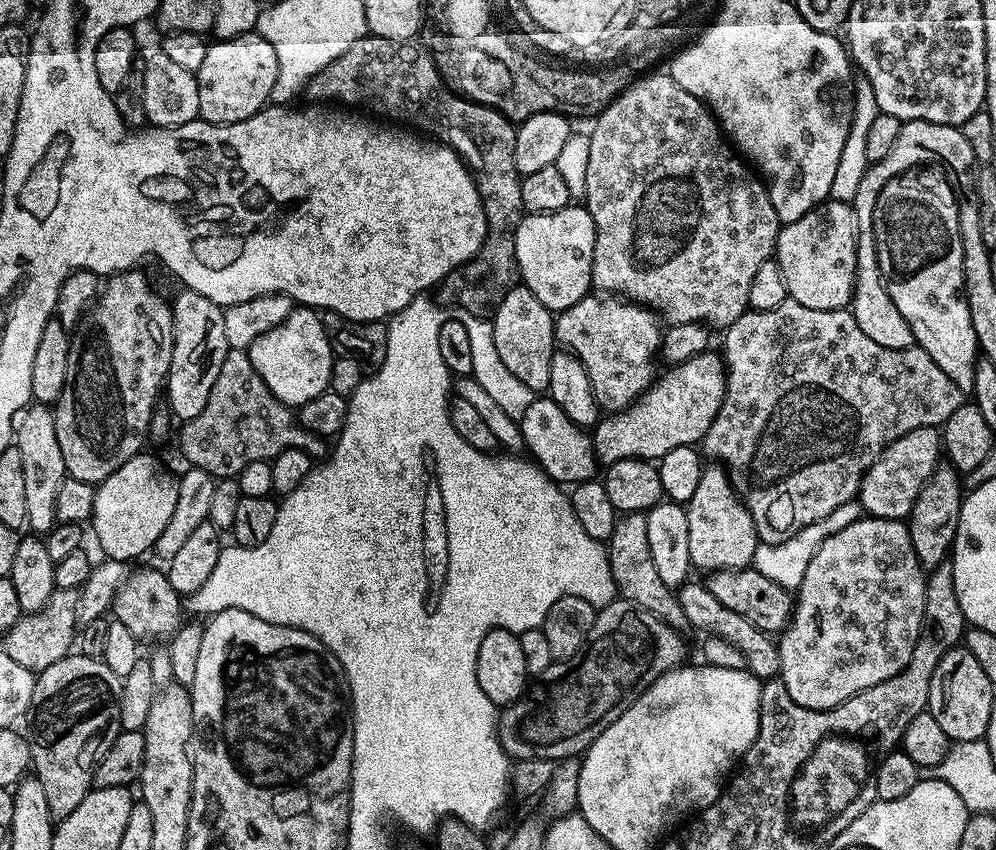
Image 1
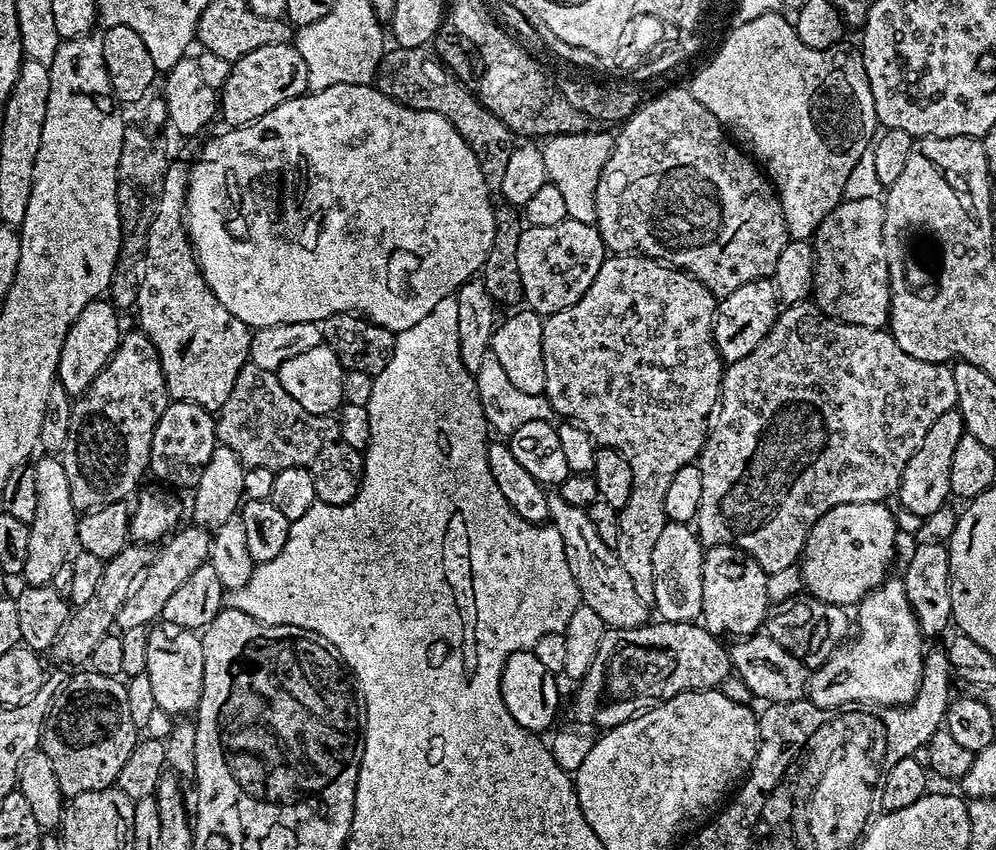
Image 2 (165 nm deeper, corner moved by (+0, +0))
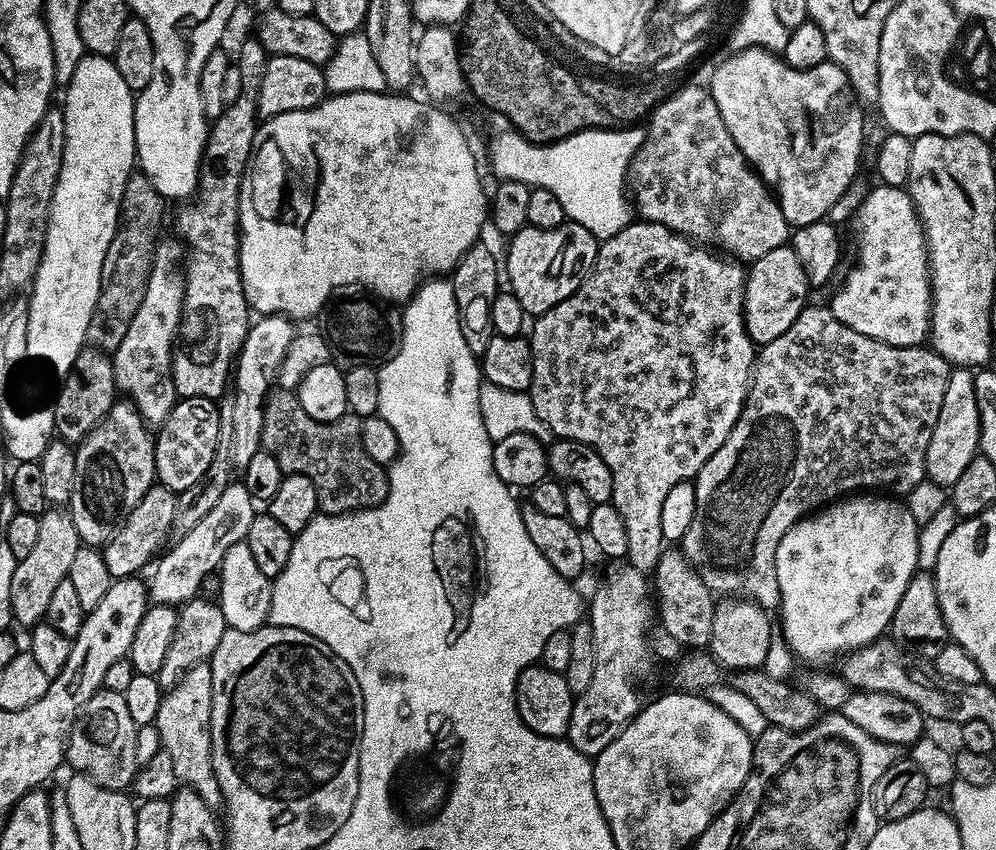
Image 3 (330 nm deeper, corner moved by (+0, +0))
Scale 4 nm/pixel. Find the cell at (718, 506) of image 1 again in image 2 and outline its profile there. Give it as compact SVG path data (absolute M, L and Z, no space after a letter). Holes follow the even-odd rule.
M713 544L704 553L702 562L702 623L713 636L725 638L745 638L761 631L766 615L770 610L769 573L758 566L758 562L750 554L746 554L735 544Z

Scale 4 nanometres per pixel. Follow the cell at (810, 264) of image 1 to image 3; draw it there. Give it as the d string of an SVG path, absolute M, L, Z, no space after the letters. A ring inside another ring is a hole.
M882 183L865 198L860 206L860 249L856 265L848 272L844 285L832 296L831 319L866 334L878 342L903 348L921 347L930 336L932 314L932 275L928 272L928 243L924 240L924 226L907 187L895 188Z

